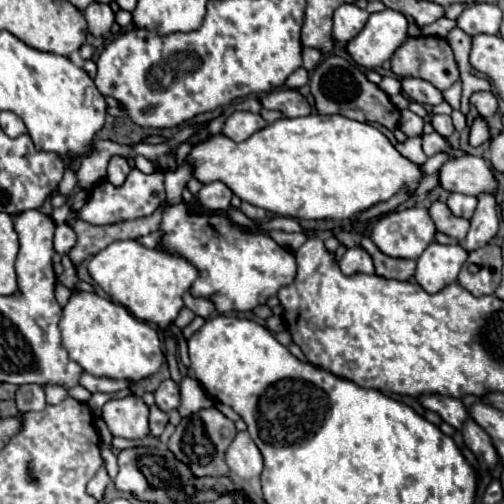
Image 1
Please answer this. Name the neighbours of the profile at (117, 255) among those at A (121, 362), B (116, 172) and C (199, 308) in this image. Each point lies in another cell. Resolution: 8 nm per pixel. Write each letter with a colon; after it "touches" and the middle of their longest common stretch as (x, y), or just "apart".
A: touches (132, 312)
B: apart
C: touches (182, 298)

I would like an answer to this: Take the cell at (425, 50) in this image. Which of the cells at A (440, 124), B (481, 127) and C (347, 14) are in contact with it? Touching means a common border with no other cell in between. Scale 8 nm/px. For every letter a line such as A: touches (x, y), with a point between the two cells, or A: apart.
A: apart
B: apart
C: apart

